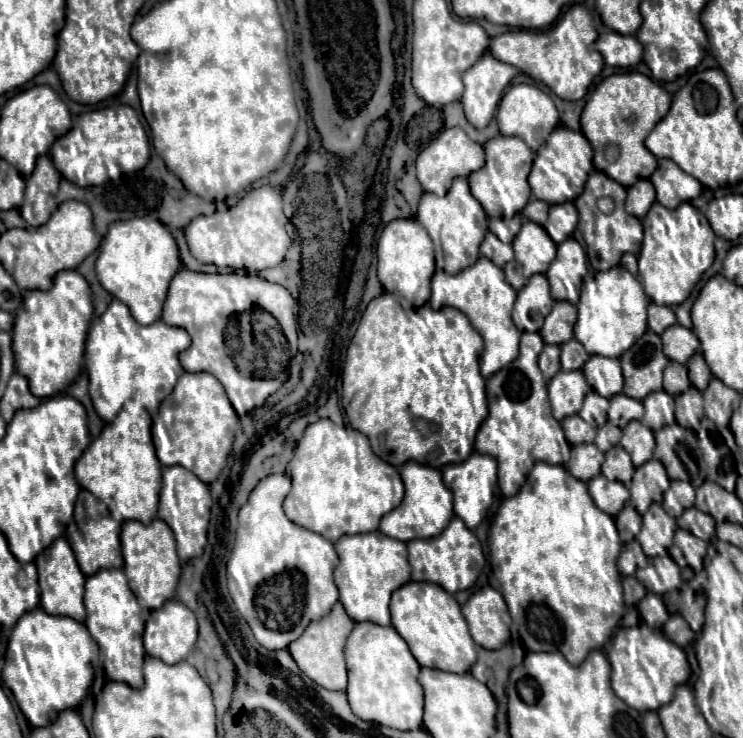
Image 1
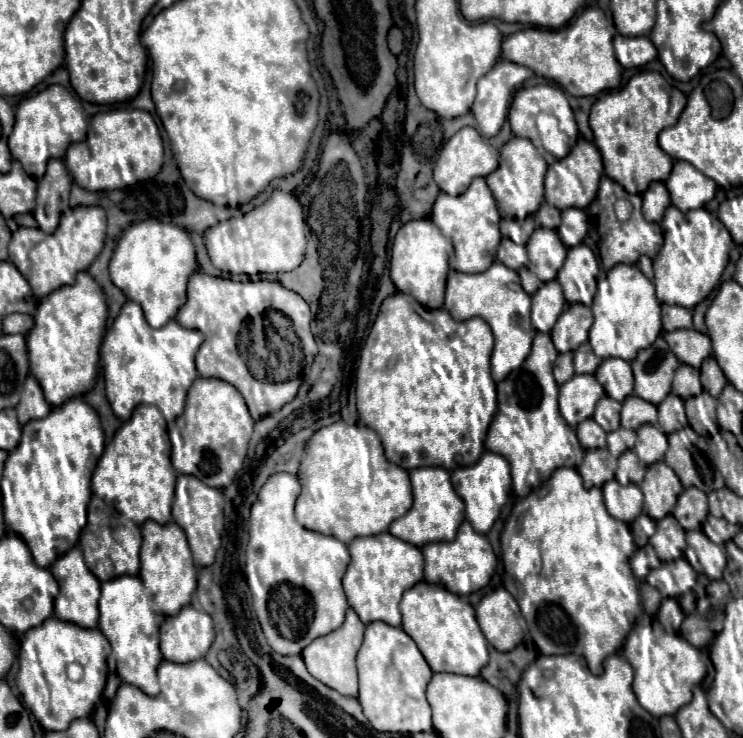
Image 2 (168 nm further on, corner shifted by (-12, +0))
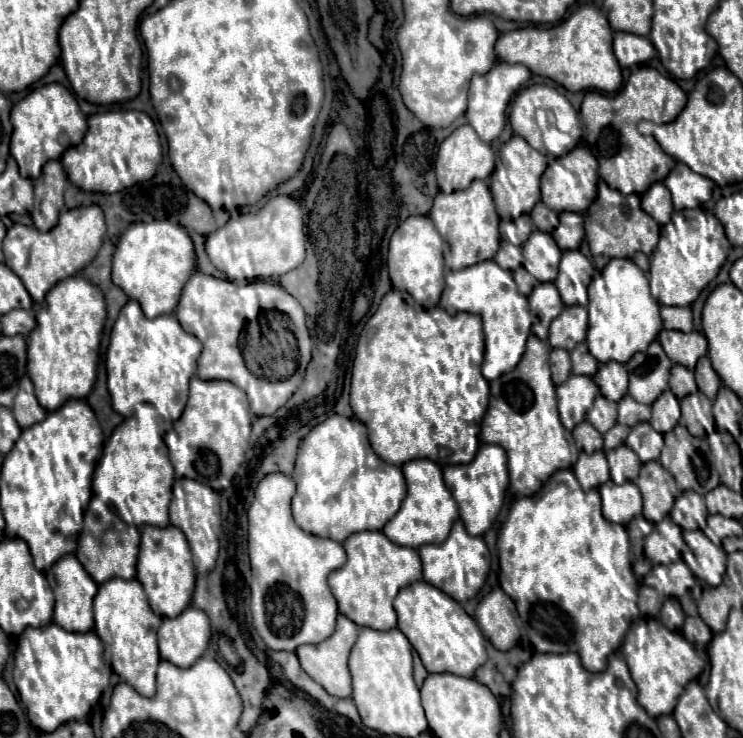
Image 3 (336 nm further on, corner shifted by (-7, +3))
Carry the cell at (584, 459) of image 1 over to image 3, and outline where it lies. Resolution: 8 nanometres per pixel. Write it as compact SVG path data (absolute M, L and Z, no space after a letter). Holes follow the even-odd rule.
M581 451L579 461L573 467L575 477L579 479L583 491L591 491L597 489L599 485L609 481L609 467L607 467L607 459L603 451L597 451L593 455L587 455L585 451Z

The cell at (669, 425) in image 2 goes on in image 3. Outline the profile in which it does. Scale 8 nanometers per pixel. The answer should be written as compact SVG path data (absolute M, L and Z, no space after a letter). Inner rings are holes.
M669 389L659 395L659 399L651 405L651 409L653 409L653 417L651 417L649 423L659 433L671 431L677 425L679 417L681 417L679 401L677 401L677 397Z

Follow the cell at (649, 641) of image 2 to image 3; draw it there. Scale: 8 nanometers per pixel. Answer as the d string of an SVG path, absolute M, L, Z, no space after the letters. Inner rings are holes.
M657 619L633 621L625 635L621 653L639 689L637 701L651 717L671 715L687 683L697 679L705 667L705 661L695 653L695 647L681 633L673 633L665 625L659 625Z

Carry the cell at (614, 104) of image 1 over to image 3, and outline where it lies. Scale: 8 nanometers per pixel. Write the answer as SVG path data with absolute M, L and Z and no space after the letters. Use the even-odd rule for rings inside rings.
M650 66L632 67L631 77L613 95L599 91L585 93L581 103L581 119L585 125L585 141L599 161L599 176L611 189L619 189L623 195L643 195L655 181L663 181L675 167L675 159L659 147L653 135L645 137L637 131L639 121L651 121L657 125L673 121L685 107L687 93L669 77L663 77Z

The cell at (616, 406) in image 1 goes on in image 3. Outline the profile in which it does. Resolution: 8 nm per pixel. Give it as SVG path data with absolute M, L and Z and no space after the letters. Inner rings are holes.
M625 395L621 401L619 401L619 423L621 425L627 425L627 427L633 427L641 421L649 421L651 419L651 407L649 405L643 405L643 403L637 403L631 395Z

